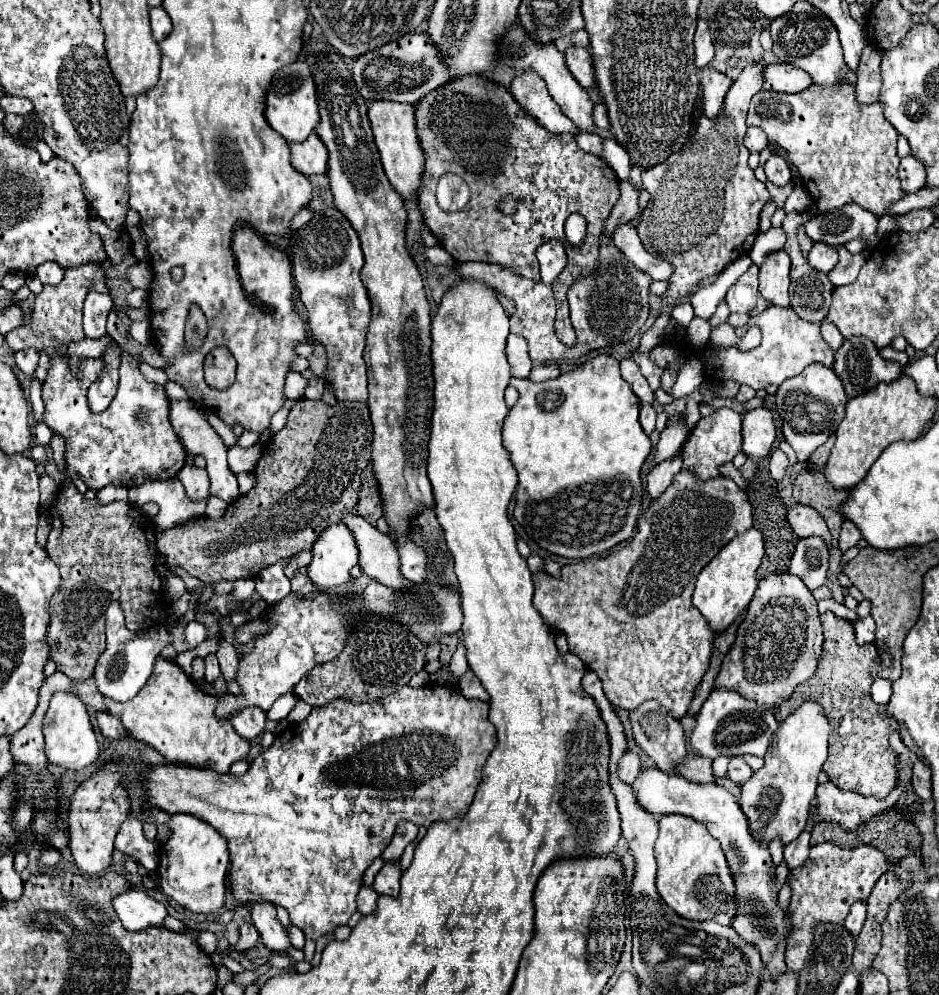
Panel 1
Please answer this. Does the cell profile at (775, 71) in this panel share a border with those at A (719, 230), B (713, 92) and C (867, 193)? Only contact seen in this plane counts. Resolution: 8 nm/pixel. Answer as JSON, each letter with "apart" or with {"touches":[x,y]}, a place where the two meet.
{"A":{"touches":[763,76]},"B":"apart","C":{"touches":[786,92]}}

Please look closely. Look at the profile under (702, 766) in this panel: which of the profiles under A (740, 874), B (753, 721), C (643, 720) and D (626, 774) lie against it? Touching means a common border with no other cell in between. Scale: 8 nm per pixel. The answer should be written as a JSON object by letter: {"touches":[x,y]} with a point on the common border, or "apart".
{"A":{"touches":[696,782]},"B":{"touches":[703,756]},"C":{"touches":[682,763]},"D":"apart"}

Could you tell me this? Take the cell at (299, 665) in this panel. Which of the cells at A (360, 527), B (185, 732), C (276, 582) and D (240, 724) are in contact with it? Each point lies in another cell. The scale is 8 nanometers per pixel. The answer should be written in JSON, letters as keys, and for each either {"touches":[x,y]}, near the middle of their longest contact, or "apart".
{"A":{"touches":[390,586]},"B":{"touches":[216,713]},"C":{"touches":[280,599]},"D":{"touches":[248,706]}}

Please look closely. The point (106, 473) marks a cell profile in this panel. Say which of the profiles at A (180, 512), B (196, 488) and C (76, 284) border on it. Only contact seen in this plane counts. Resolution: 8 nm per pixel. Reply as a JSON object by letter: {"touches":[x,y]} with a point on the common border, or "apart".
{"A":{"touches":[152,480]},"B":{"touches":[181,468]},"C":{"touches":[58,353]}}

